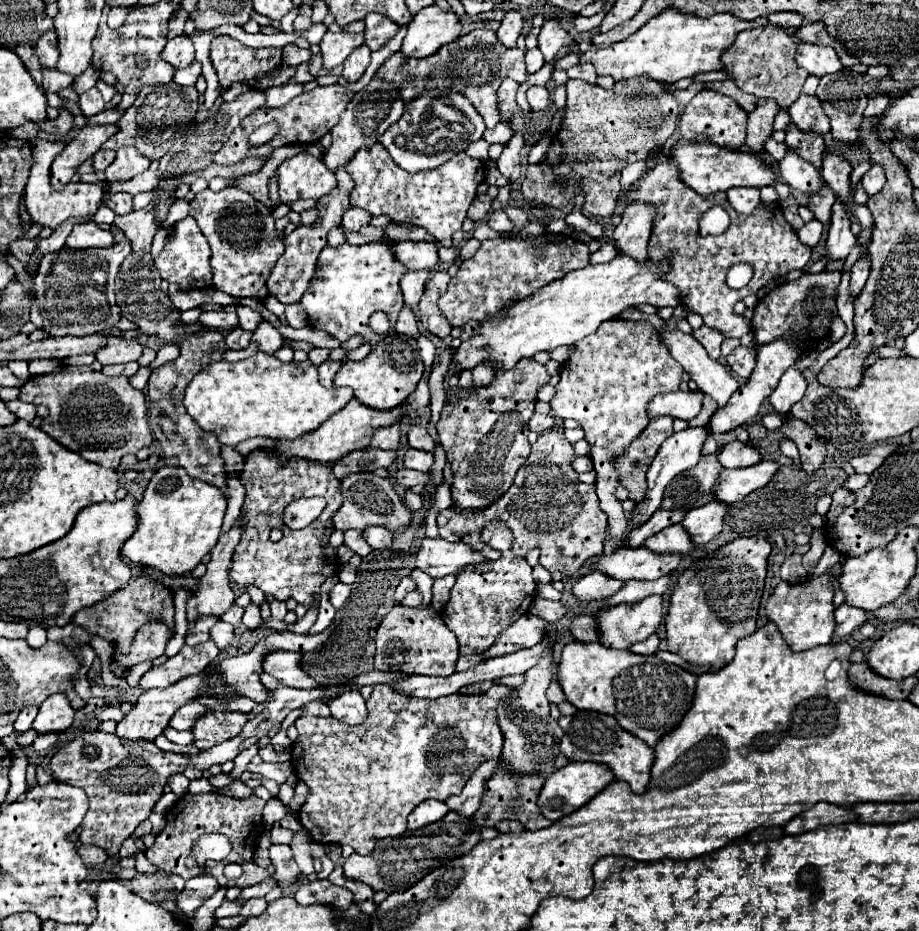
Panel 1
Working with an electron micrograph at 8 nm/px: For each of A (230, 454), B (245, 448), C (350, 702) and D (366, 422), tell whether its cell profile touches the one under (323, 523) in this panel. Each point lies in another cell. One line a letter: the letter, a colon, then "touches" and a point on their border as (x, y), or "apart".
A: touches (243, 467)
B: touches (259, 447)
C: apart
D: touches (296, 457)

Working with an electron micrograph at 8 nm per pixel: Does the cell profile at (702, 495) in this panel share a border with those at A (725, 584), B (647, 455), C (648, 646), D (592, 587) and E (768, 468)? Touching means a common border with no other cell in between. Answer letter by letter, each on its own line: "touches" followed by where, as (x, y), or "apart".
A: apart
B: apart
C: apart
D: apart
E: touches (717, 484)

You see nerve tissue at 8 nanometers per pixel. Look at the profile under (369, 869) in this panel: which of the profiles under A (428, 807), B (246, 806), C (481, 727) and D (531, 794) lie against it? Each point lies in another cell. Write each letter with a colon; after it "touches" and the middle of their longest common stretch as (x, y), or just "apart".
A: touches (430, 823)
B: apart
C: touches (392, 836)
D: touches (476, 822)

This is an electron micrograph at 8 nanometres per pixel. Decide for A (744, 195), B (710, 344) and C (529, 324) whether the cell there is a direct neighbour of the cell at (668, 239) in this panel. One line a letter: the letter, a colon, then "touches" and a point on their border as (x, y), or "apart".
A: touches (737, 211)
B: touches (716, 329)
C: touches (670, 268)

